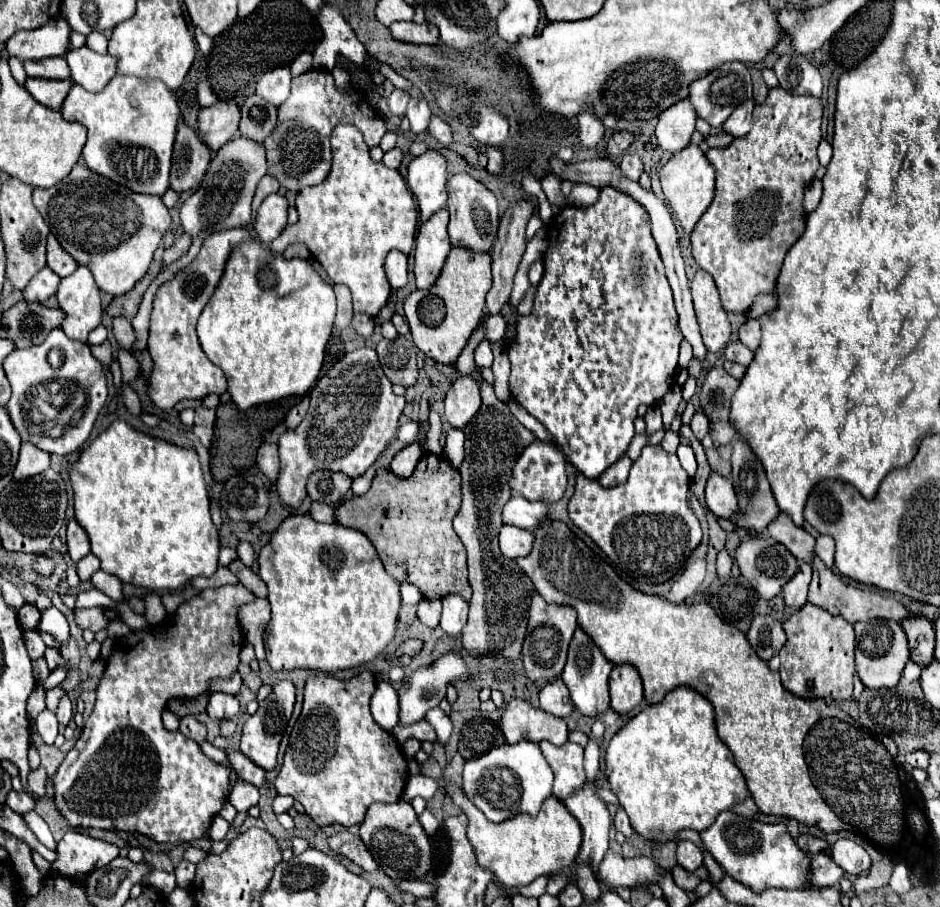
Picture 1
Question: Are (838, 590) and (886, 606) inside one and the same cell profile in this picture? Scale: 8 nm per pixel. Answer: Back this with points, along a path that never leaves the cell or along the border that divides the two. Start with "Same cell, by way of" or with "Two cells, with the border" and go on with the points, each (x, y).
Same cell, by way of (862, 603)

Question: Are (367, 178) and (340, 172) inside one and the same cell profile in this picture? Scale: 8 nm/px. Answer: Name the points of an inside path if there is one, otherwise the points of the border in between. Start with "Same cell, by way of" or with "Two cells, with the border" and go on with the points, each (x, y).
Same cell, by way of (354, 173)

